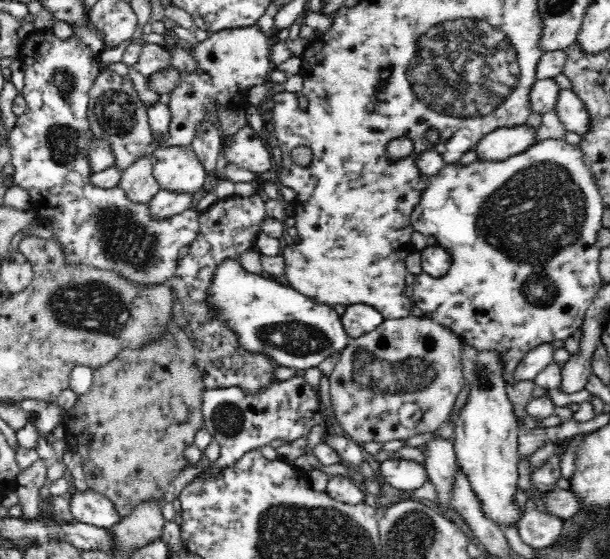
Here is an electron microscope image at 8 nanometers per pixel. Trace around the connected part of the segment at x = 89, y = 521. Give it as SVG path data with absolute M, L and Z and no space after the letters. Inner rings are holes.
M74 487L66 498L69 511L78 523L107 531L122 519L119 513L116 513L113 503L96 490Z

